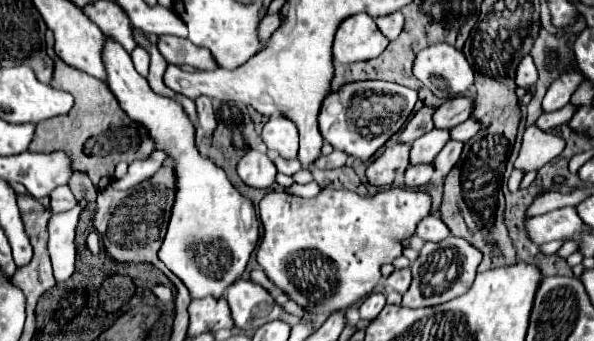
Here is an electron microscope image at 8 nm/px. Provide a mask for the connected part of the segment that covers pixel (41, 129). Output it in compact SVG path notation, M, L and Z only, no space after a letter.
M48 30L46 34L48 42L48 54L52 56L56 68L52 86L58 90L66 90L74 96L74 108L68 116L58 116L48 122L40 122L36 130L36 138L30 144L30 150L34 152L52 152L52 150L64 150L74 160L76 172L86 172L94 186L98 190L106 188L114 180L114 168L118 162L132 164L134 160L148 158L154 150L154 140L150 134L146 134L144 126L138 126L138 122L132 122L124 110L118 106L118 100L114 98L112 90L106 86L106 82L98 82L98 78L90 78L90 74L82 74L80 70L74 70L72 66L66 66L54 52L54 38Z

